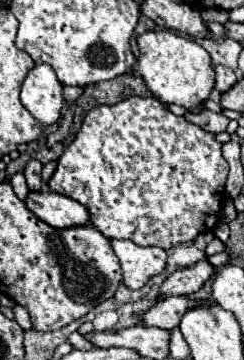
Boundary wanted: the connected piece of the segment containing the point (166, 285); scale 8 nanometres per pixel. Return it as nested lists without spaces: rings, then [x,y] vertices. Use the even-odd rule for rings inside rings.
[[[206,259],[198,261],[194,267],[178,269],[160,285],[160,299],[170,295],[192,295],[204,285],[204,281],[212,273],[214,273],[214,267]]]

